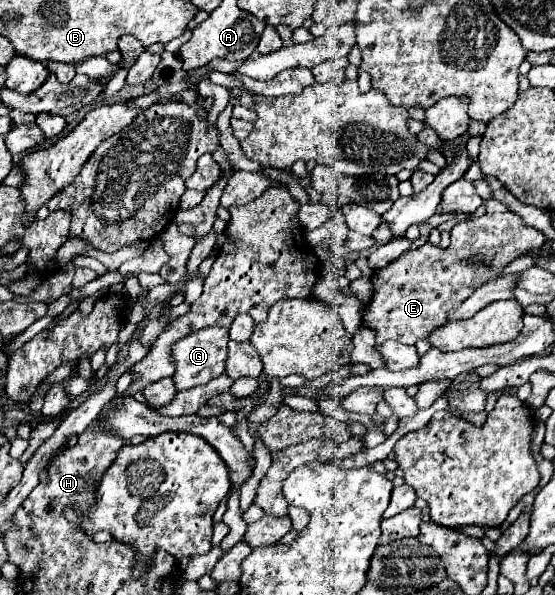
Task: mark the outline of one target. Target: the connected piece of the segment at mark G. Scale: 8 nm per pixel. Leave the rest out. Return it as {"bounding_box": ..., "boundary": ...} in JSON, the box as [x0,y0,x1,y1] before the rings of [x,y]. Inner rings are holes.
{"bounding_box":[173,328,227,390],"boundary":[[[203,328],[201,332],[189,334],[181,338],[173,346],[173,360],[177,366],[177,372],[173,374],[177,390],[189,390],[199,384],[207,384],[209,380],[221,376],[225,372],[227,362],[227,328]]]}

